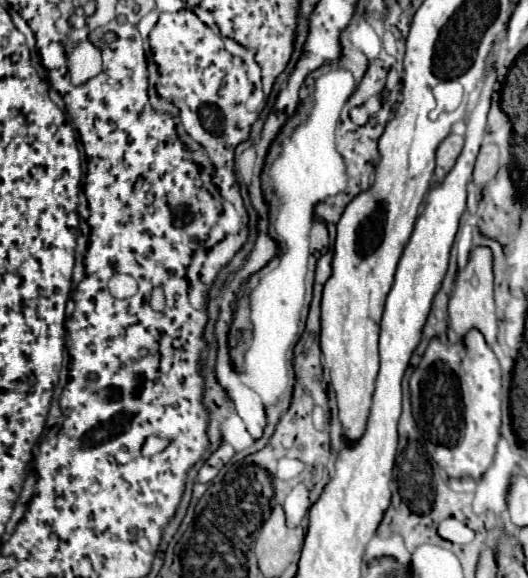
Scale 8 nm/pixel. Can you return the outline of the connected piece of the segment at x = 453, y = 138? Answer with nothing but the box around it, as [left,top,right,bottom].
[435,135,463,181]

